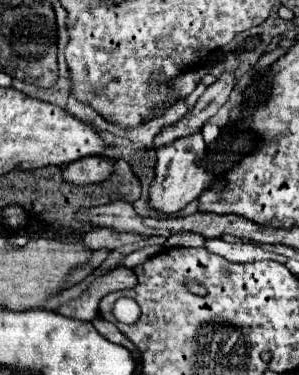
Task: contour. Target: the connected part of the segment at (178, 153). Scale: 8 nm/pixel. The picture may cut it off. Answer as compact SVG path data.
M201 134L177 138L165 146L155 148L155 154L157 154L157 166L155 166L155 180L149 190L149 202L155 210L159 210L163 214L179 212L185 204L199 198L201 192L207 190L215 178L213 172L209 172L203 166L205 142L203 142Z

